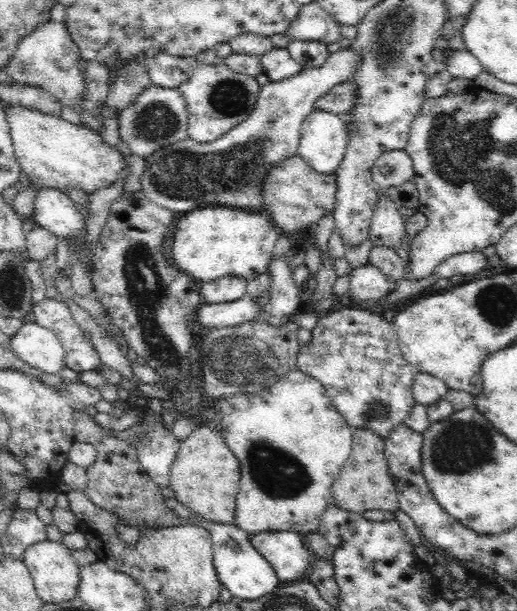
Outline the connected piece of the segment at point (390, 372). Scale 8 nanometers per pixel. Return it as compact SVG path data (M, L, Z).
M337 306L321 315L310 332L311 340L299 346L297 369L323 384L331 405L353 430L361 427L381 435L383 441L387 440L387 436L405 422L416 404L412 383L419 373L402 356L392 323L361 307Z

